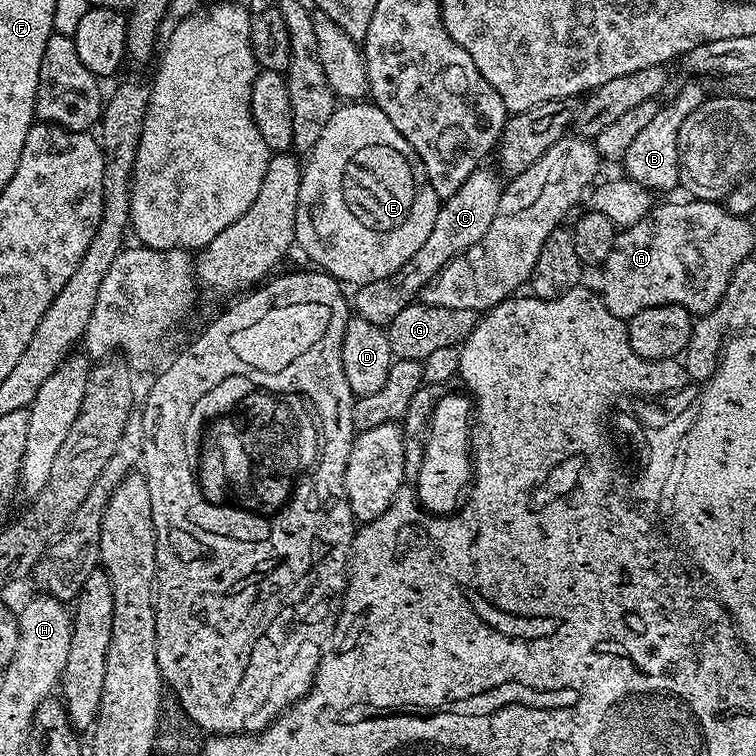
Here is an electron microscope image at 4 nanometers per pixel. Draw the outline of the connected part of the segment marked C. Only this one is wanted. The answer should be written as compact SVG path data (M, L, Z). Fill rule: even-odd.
M488 166L477 168L455 194L441 203L434 220L434 228L430 230L429 237L423 242L417 254L414 254L390 277L359 285L355 289L356 294L354 298L352 297L355 313L364 320L383 327L401 312L405 303L413 303L421 289L433 280L442 266L448 264L453 257L465 252L470 246L474 246L474 243L486 234L493 224L494 215L497 214L503 185L495 169L492 171Z

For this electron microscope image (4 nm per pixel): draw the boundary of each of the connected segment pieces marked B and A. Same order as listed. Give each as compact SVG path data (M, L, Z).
M704 78L689 79L689 84L684 84L680 88L680 93L669 102L668 105L660 106L654 118L641 131L637 138L631 143L630 148L622 161L627 179L638 182L643 188L648 189L653 194L668 192L676 183L681 183L682 173L680 170L680 155L678 154L678 134L682 122L698 106L702 106L705 100L709 99L709 81Z
M691 198L681 204L657 203L648 215L631 224L617 235L614 250L610 250L610 258L602 266L604 272L604 292L602 299L605 306L619 320L627 321L642 310L650 310L650 306L666 306L677 304L699 318L707 312L713 312L722 302L722 294L726 294L726 286L730 286L730 278L738 266L740 248L712 248L716 244L716 232L704 232L704 240L700 240L700 220L732 220L723 203L713 202L708 198Z

